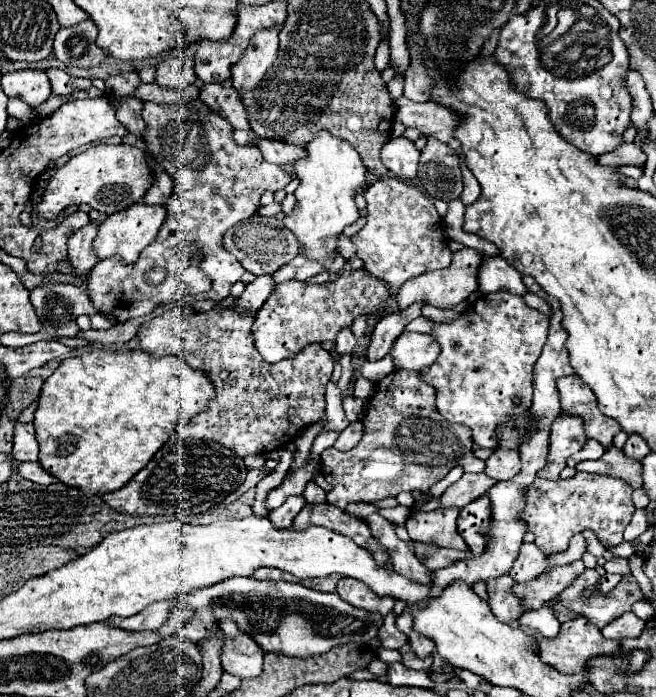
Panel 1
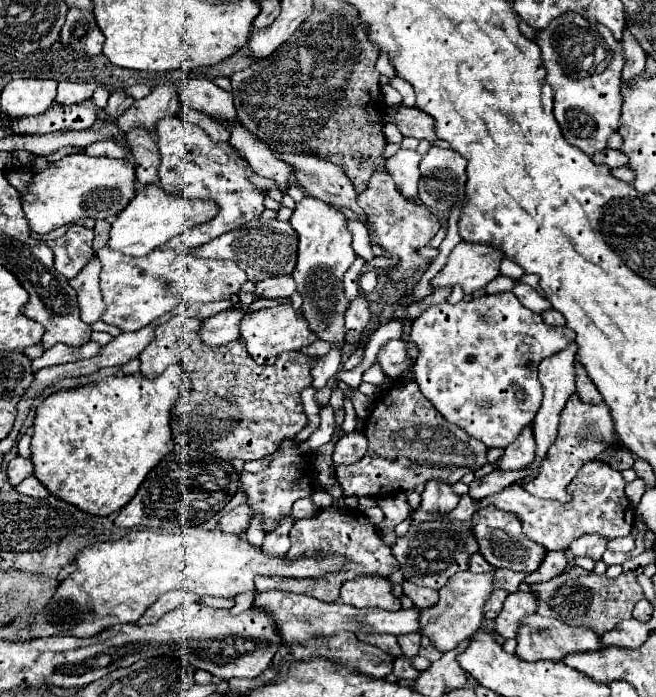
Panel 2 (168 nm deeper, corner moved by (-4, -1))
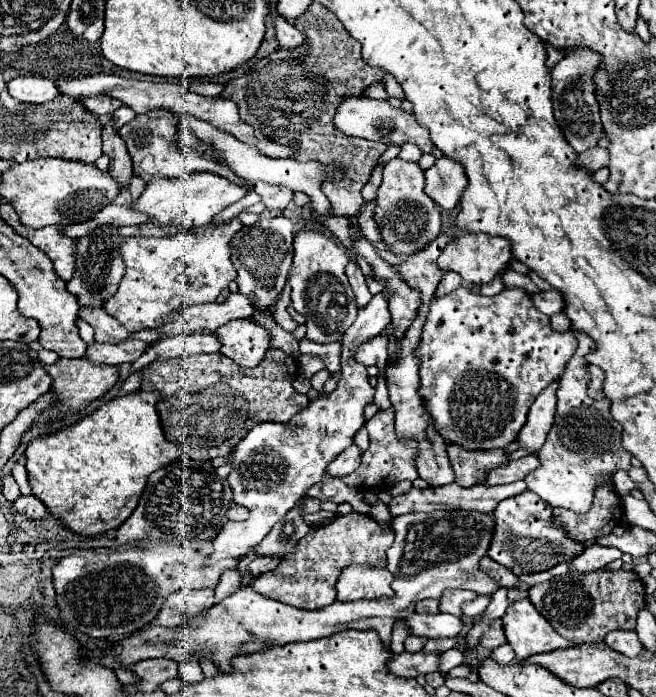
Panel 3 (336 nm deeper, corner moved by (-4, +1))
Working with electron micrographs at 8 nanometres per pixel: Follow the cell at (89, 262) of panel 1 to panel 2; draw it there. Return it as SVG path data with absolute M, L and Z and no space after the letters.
M93 255L89 265L83 267L83 271L69 281L71 287L77 291L81 321L87 325L101 321L101 315L105 313L105 305L99 291L99 271L101 271L101 261L97 259L97 255Z

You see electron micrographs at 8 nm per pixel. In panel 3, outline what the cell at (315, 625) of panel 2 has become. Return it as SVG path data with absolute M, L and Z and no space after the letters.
M413 613L407 619L401 619L411 635L437 639L437 637L459 637L463 621L449 613Z

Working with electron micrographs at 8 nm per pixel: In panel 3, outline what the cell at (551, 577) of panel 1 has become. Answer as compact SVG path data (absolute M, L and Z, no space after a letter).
M497 619L497 621L493 621L489 633L485 633L485 637L481 637L481 645L483 645L485 649L491 649L491 651L493 651L495 647L499 647L499 645L503 645L503 643L505 643L503 623L501 623L501 619Z

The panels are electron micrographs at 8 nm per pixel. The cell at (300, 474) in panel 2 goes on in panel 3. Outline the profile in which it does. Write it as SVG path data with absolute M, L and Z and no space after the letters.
M377 293L373 295L373 299L369 301L367 307L359 309L359 315L355 319L355 323L349 327L349 331L343 335L341 345L343 345L343 353L341 353L341 370L343 379L337 383L337 389L333 393L329 393L329 397L319 397L315 401L311 401L301 413L297 413L297 417L293 417L291 421L279 425L273 421L263 421L259 425L255 425L245 439L239 441L239 445L235 445L235 449L231 451L229 459L233 465L233 471L229 473L229 483L233 489L233 501L247 507L249 509L249 519L241 521L241 523L225 523L223 529L219 531L219 535L213 539L213 555L209 557L211 561L219 561L219 559L227 559L227 557L243 557L251 547L259 545L263 541L263 537L273 529L273 525L277 521L283 519L283 515L287 511L291 511L299 499L303 499L303 495L323 479L323 473L329 465L329 461L341 453L343 449L347 449L353 443L353 435L363 427L365 417L363 417L363 409L367 403L373 401L375 389L369 385L369 376L367 367L361 365L359 361L355 361L355 351L361 347L361 343L367 343L371 339L375 339L377 335L381 335L381 329L385 329L385 325L391 321L391 313L387 309L385 303L385 293Z

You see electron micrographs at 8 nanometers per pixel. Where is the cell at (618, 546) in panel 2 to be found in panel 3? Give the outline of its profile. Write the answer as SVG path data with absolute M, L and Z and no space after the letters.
M591 545L587 547L579 557L573 559L571 569L577 571L591 571L591 569L601 569L605 567L609 561L619 559L623 553L615 547L601 547L601 545Z

